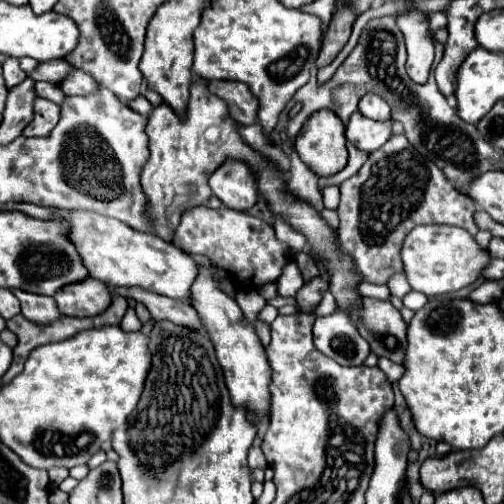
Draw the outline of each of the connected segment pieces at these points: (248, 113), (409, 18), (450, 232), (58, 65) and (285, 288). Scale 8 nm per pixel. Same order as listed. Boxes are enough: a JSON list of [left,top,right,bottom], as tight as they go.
[[209,80,257,126],[397,12,433,84],[401,226,489,296],[27,58,73,84],[277,262,303,298]]

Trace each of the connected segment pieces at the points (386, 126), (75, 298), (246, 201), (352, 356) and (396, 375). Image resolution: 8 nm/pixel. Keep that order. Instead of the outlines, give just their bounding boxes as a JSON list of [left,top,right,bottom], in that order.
[[347,112,393,152],[55,278,111,318],[209,158,259,210],[313,312,369,366],[377,358,403,384]]

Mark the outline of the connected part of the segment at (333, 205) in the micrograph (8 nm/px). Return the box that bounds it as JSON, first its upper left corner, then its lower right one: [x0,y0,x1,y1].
[323,186,339,210]

